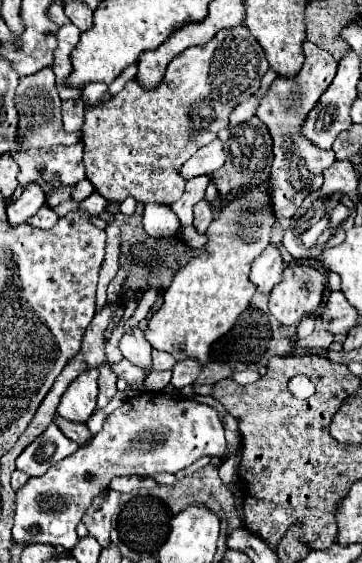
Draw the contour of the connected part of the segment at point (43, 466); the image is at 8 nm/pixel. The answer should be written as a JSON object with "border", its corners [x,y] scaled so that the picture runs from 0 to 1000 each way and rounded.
{"border":[[[141,751],[113,776],[102,776],[52,812],[47,833],[75,844],[119,844],[141,826],[180,815],[213,798],[213,787],[185,780],[157,751]]]}

